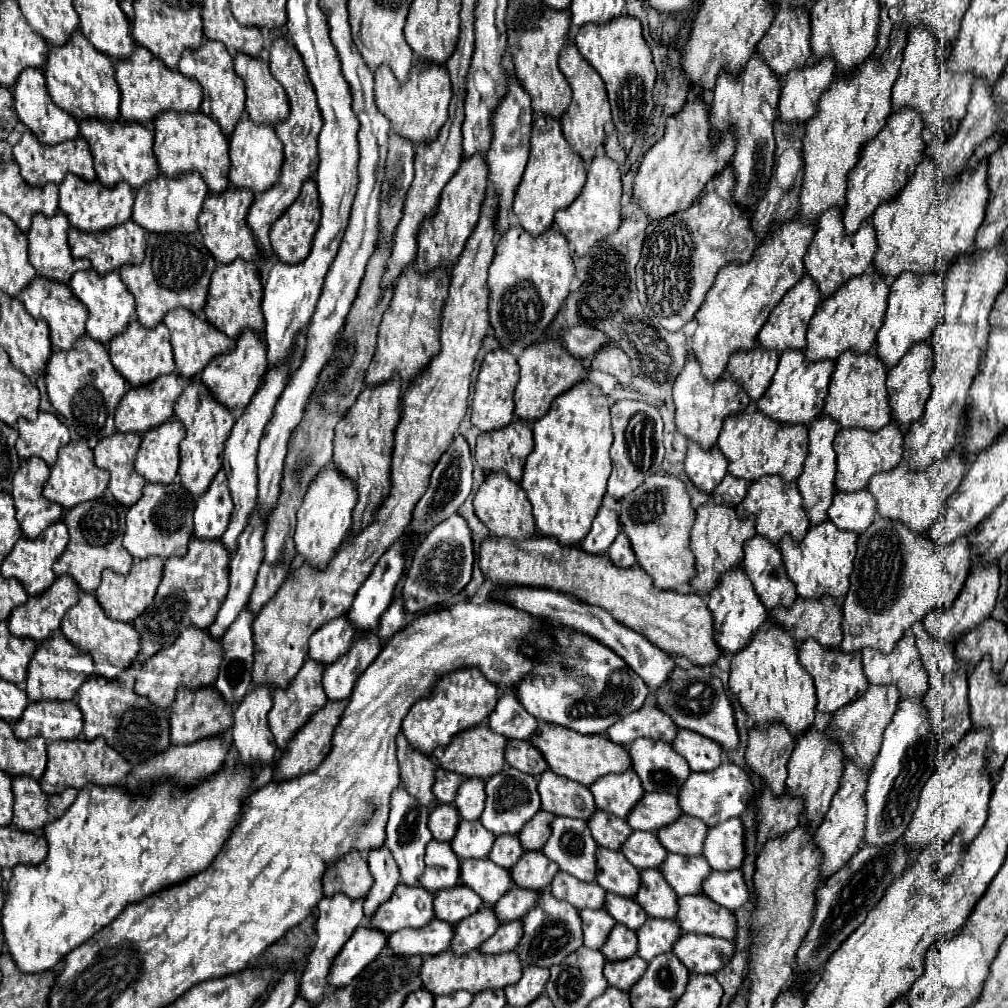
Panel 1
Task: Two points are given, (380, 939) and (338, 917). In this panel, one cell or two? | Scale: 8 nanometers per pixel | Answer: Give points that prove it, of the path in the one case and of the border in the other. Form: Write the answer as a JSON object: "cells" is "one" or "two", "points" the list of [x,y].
{"cells":"two","points":[[329,987],[328,978],[335,957],[341,952],[341,949],[349,941],[357,927],[364,923]]}

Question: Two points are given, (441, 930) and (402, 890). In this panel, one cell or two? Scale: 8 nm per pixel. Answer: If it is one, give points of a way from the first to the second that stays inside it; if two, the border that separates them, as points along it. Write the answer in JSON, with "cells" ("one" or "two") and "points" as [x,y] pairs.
{"cells":"two","points":[[390,936],[403,929],[420,929],[425,927],[425,925],[429,925],[436,918]]}

